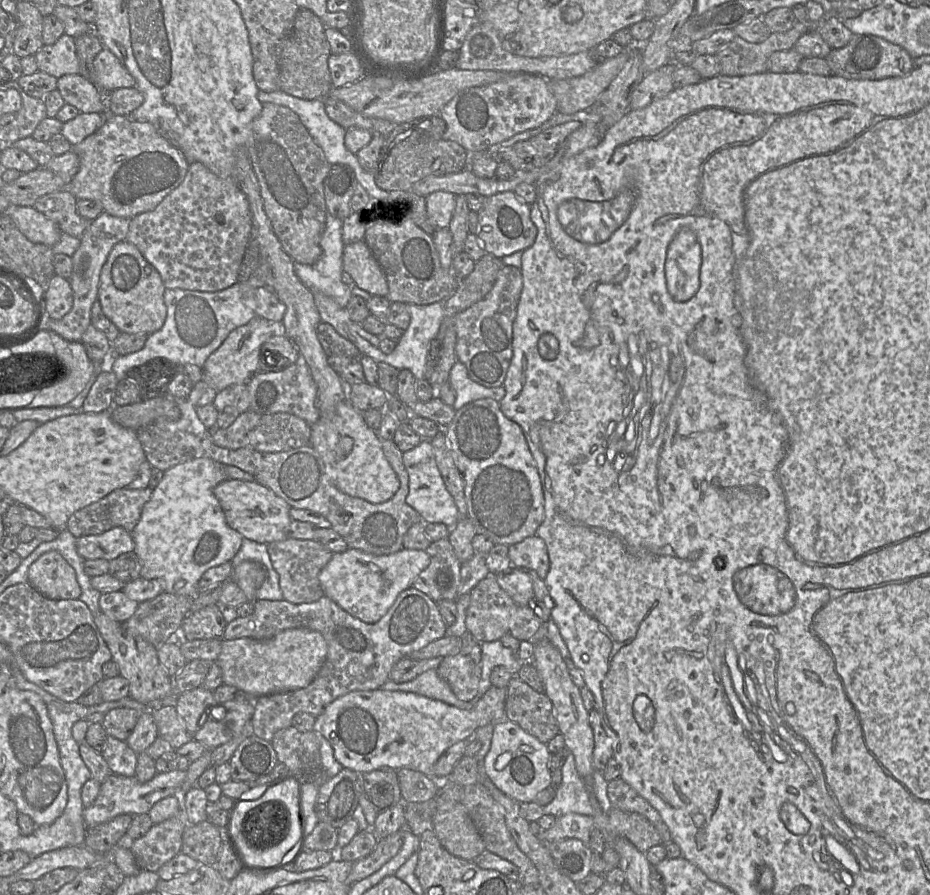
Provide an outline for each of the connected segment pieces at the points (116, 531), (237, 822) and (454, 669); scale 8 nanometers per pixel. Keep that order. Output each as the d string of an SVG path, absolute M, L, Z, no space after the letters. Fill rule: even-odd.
M114 527L99 535L77 538L76 549L84 560L111 561L123 553L133 552L135 543L130 532L122 527Z
M290 776L265 789L265 792L255 800L235 800L234 806L228 811L231 818L230 832L234 845L247 868L266 869L289 867L291 860L303 851L305 837L300 828L300 781ZM287 808L290 813L290 831L285 839L284 828L268 832L276 820L277 810Z
M469 634L461 638L459 652L442 658L436 670L459 700L469 702L477 695L481 679L481 644Z

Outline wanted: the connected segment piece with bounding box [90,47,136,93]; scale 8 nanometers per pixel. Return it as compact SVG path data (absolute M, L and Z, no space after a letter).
M105 47L95 57L90 80L104 93L136 85L134 77L121 61Z

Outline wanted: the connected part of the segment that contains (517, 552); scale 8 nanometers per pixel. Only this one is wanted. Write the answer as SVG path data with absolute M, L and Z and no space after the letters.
M538 535L510 545L508 555L514 567L534 570L541 579L546 578L550 561L546 544Z

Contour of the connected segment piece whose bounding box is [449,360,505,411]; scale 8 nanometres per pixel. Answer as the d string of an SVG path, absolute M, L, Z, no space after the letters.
M455 362L450 371L449 384L455 392L454 410L460 409L467 403L477 399L492 398L500 402L505 396L505 387L488 388L475 381L469 375L465 365Z

